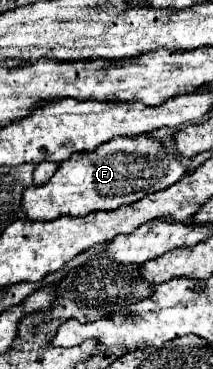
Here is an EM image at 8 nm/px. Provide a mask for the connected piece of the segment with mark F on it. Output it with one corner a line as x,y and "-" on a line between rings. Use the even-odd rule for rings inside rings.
138,135
138,137
116,137
106,141
104,145
96,147
94,151
78,151
64,163
60,163
58,171
52,179
42,187
28,187
24,191
24,211
30,221
54,221
60,215
88,215
92,211
114,211
120,205
132,205
140,201
144,195
156,193
178,181
182,175
188,173
184,159
178,153
168,153
168,149
158,143
152,135

